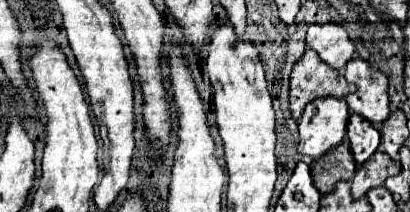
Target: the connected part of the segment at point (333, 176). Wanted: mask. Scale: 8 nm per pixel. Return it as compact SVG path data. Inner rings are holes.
M344 139L340 147L332 149L332 153L324 153L320 161L310 163L314 185L320 193L328 193L334 189L338 181L348 181L356 173L356 161L352 157L352 151L348 147L348 141Z

